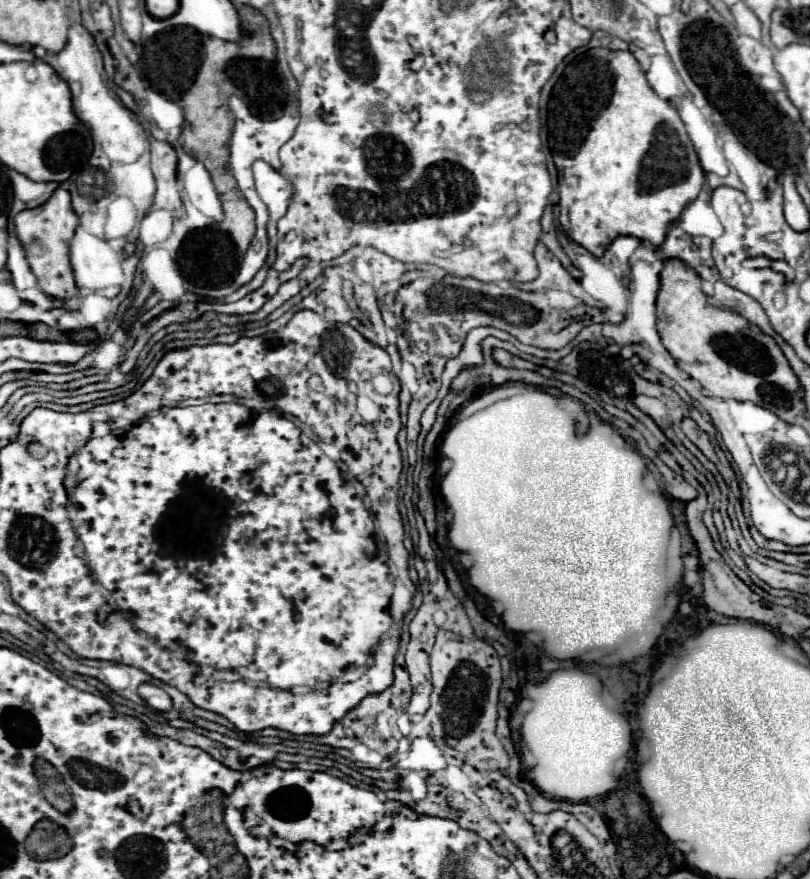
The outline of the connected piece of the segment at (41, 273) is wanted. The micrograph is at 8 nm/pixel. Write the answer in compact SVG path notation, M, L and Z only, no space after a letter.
M56 188L54 194L50 196L50 200L44 202L42 206L18 212L14 216L14 226L16 226L16 234L22 242L22 246L26 250L28 264L30 264L34 276L38 278L38 288L44 294L50 294L52 298L60 298L60 300L70 300L72 296L76 296L78 288L74 284L68 244L78 226L78 216L72 210L70 194L64 188Z

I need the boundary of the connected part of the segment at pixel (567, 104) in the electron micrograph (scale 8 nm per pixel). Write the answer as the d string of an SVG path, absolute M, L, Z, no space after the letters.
M590 48L584 54L576 56L572 62L566 64L562 76L558 78L558 82L552 88L550 100L548 100L548 146L552 152L552 160L556 164L558 170L558 190L560 190L560 224L566 230L566 234L578 242L580 246L584 246L588 252L592 252L594 256L602 256L604 250L608 248L608 244L616 238L616 236L636 236L640 240L648 240L654 246L660 246L664 242L666 236L666 228L672 224L672 220L676 220L682 212L682 208L692 202L698 192L702 190L702 168L698 162L696 152L692 150L692 142L690 136L686 134L686 128L678 116L678 110L672 106L672 102L660 98L648 84L644 70L640 68L640 64L636 62L636 58L626 52L626 50L608 50L608 48Z

